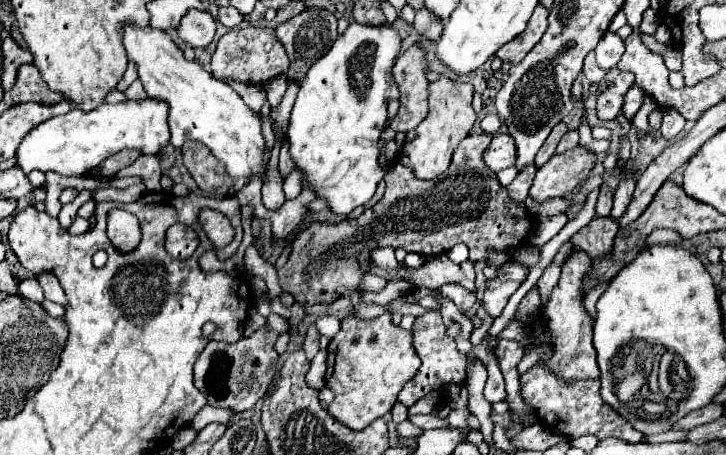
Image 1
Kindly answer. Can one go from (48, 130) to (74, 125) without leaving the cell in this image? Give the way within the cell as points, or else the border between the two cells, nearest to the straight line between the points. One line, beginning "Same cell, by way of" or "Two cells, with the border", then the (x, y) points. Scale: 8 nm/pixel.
Same cell, by way of (65, 138)

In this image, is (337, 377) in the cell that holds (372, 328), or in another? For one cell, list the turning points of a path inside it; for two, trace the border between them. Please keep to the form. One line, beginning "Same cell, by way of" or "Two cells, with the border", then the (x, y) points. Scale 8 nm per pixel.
Same cell, by way of (356, 352)

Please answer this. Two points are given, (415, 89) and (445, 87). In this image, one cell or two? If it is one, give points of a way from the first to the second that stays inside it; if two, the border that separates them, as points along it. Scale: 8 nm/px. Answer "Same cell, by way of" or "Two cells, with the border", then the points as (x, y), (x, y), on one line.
Two cells, with the border (407, 134), (409, 131), (413, 131), (428, 115), (428, 90), (430, 83)

